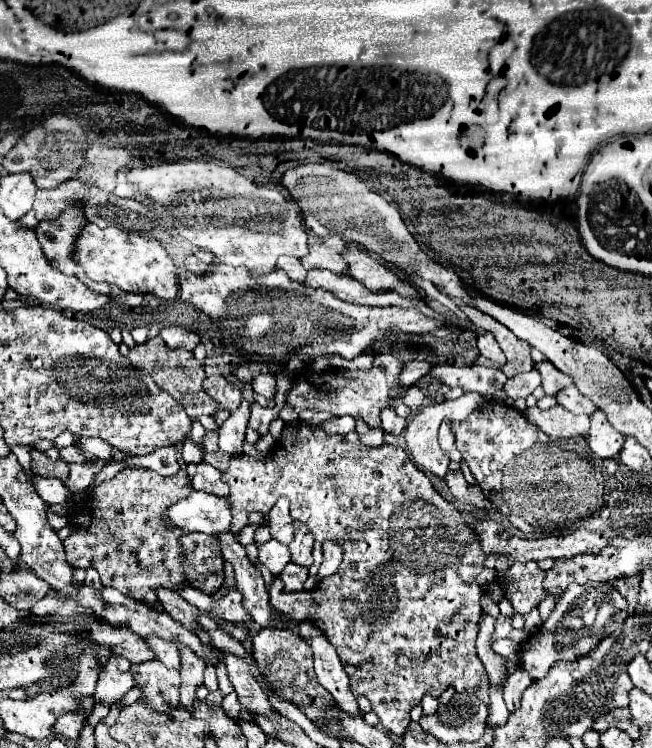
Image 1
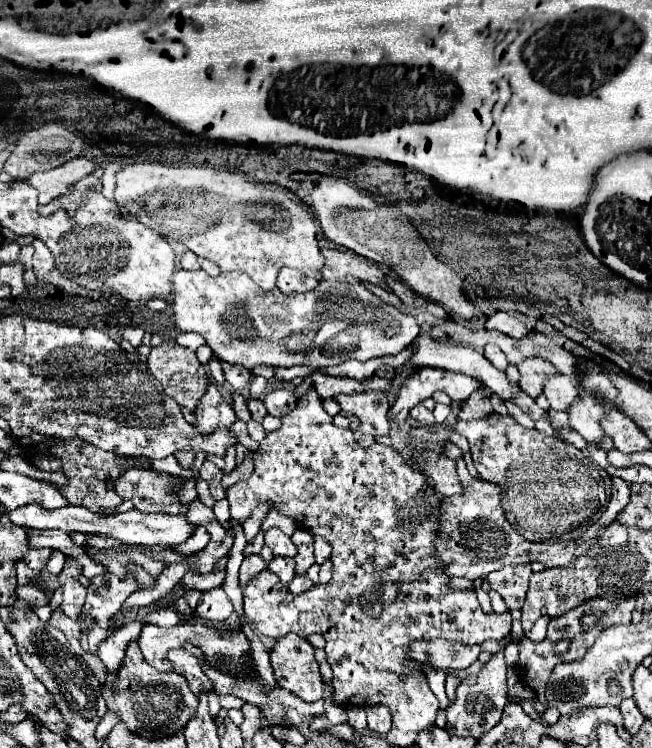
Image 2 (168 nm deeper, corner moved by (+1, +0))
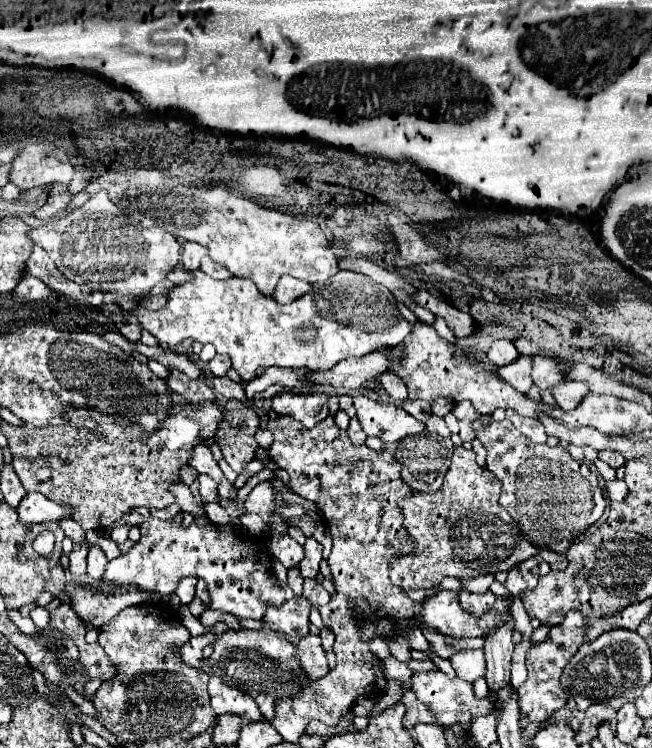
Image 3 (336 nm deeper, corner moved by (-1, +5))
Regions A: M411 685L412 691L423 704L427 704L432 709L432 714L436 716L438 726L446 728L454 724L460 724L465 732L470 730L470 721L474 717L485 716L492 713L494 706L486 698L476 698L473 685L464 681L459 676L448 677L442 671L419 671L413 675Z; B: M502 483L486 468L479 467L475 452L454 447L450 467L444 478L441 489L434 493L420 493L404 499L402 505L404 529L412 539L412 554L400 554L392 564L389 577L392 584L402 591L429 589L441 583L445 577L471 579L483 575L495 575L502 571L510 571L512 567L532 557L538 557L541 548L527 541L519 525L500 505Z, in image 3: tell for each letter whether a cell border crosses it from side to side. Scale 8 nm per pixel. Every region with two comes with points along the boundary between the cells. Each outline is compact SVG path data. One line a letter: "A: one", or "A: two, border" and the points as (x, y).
A: one
B: one

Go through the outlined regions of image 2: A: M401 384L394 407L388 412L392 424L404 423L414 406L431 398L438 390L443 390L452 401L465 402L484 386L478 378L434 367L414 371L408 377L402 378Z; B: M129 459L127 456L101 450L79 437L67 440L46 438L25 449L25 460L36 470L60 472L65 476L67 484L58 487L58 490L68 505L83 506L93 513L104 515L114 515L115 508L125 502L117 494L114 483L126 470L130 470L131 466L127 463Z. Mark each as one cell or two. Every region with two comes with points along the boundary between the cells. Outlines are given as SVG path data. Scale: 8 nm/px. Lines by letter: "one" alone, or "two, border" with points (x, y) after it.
A: one
B: one

